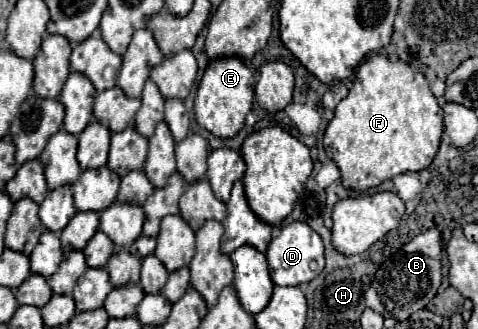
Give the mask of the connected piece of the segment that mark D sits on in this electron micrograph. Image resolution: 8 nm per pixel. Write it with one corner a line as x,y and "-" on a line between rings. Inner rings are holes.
292,221
282,227
280,235
274,237
266,251
272,281
276,285
302,285
318,277
324,269
324,243
322,237
304,221

